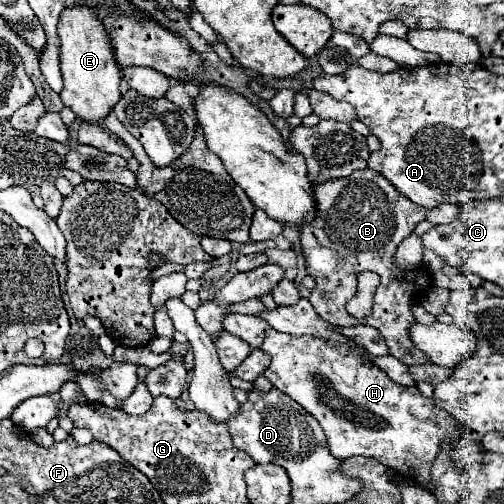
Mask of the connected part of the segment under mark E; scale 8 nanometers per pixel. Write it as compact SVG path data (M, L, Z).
M67 6L59 20L57 32L61 38L61 72L65 80L61 100L81 120L99 124L121 98L121 72L111 56L111 44L107 44L107 36L103 36L103 28L99 28L99 20L91 16L89 8Z

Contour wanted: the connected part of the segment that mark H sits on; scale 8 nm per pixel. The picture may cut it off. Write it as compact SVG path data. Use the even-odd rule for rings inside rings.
M267 328L259 350L271 358L263 376L267 376L277 390L289 394L319 422L327 436L331 456L339 460L349 456L375 458L429 490L433 490L429 478L431 464L441 440L451 436L457 438L453 460L461 470L479 462L481 444L477 432L461 426L453 416L447 416L433 398L423 396L415 386L405 388L395 384L383 370L363 364L363 360L351 356L347 348L335 348L325 340L291 336Z

